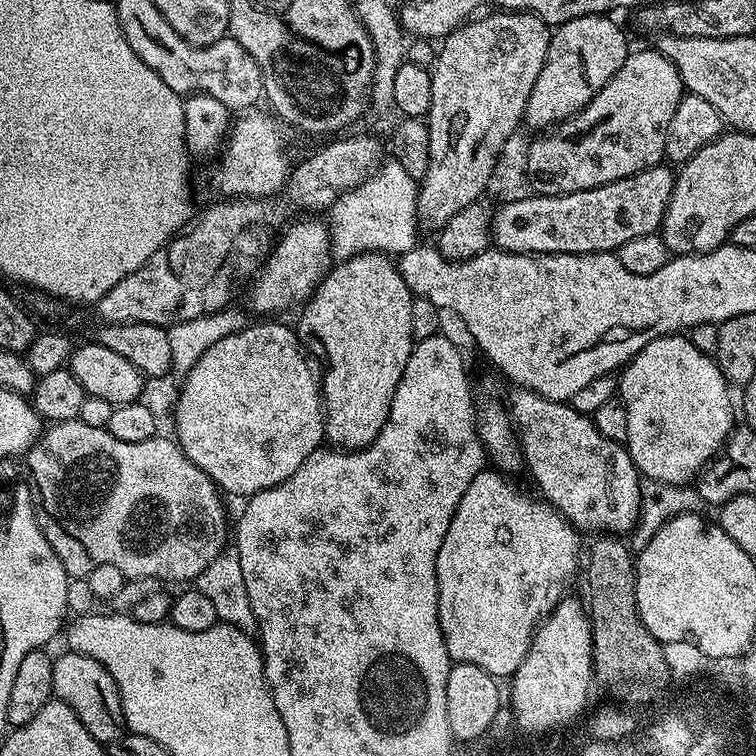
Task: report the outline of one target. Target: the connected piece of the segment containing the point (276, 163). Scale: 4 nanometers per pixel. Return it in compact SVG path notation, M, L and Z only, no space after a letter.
M252 110L244 116L240 121L231 125L226 139L222 145L222 151L219 153L218 161L220 165L216 168L216 184L220 187L219 195L224 198L266 198L275 188L284 188L288 183L288 174L290 171L290 163L284 157L284 140L280 137L280 132L272 124L273 117L271 115L263 116L262 113L256 112L260 110Z

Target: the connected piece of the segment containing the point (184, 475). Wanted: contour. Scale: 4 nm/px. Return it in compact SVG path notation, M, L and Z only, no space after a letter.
M79 418L62 420L53 423L49 428L52 428L49 432L48 429L41 431L35 444L28 449L26 461L28 460L28 468L32 471L30 484L34 489L36 521L42 534L46 534L46 542L50 542L54 554L58 554L58 558L68 571L69 577L80 576L80 578L84 578L87 577L90 570L94 570L96 564L109 564L110 566L118 566L118 570L122 570L125 578L133 580L154 578L161 582L167 582L167 580L192 582L210 566L214 559L218 558L220 552L229 543L230 520L228 524L228 516L224 513L225 497L213 480L201 468L194 466L194 462L190 462L190 458L186 458L186 454L180 449L175 439L168 437L167 440L163 434L157 434L146 442L118 442L118 438L114 438L114 434L110 434L107 428L86 426L86 422L82 422Z

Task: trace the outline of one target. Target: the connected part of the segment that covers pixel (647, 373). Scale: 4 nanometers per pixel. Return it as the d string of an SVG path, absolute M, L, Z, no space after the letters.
M684 334L659 336L658 339L648 343L638 355L633 356L627 364L623 365L618 376L618 399L622 401L626 410L626 447L632 456L634 466L643 479L654 479L662 483L691 485L699 477L700 473L720 455L720 449L724 447L724 441L732 433L734 427L734 421L732 421L732 396L728 391L730 391L729 382L722 374L720 367L716 365L715 359L694 346L694 342Z

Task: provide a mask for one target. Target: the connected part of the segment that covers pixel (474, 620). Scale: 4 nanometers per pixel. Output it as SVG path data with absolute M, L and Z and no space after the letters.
M485 470L478 473L474 482L470 482L470 486L466 486L466 494L462 494L462 502L458 502L454 510L454 518L450 518L450 530L446 530L446 538L442 538L442 550L438 550L438 562L436 563L438 618L442 626L449 660L458 664L473 664L497 678L515 676L518 666L522 666L522 658L526 658L530 650L532 635L540 627L541 620L560 603L562 597L567 593L564 591L567 590L568 583L576 576L576 567L579 569L582 564L581 533L572 527L571 522L554 505L539 495L527 496L518 485L511 484L508 480L511 479L499 470Z

